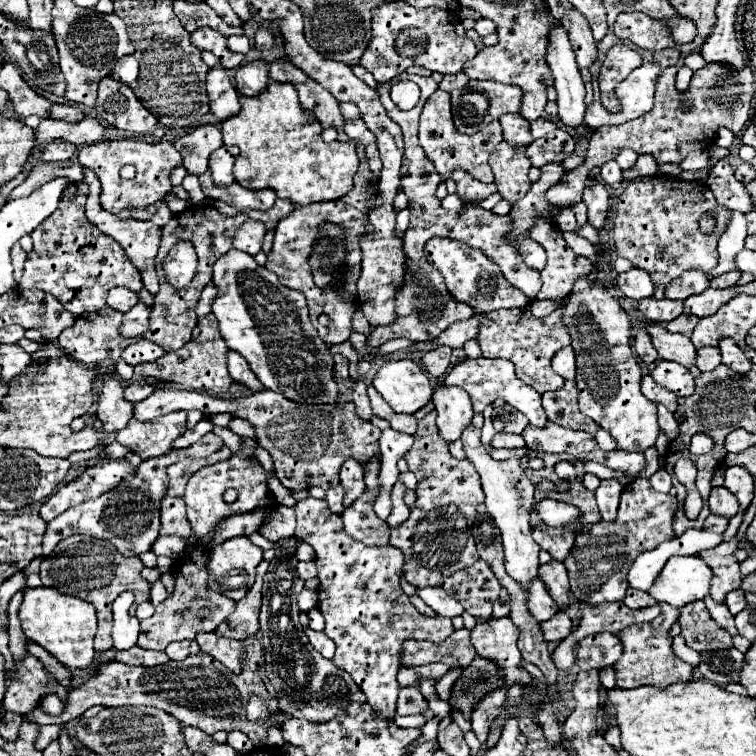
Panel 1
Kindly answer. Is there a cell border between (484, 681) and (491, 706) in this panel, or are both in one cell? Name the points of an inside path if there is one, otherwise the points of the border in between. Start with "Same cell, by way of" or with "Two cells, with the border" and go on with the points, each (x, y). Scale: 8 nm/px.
Two cells, with the border (471, 721), (473, 710), (481, 703), (482, 699), (485, 699), (485, 696), (488, 696), (491, 692), (494, 692), (499, 688), (506, 687)

